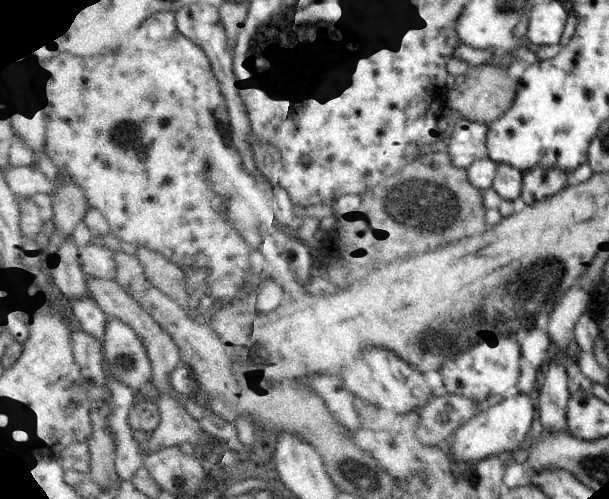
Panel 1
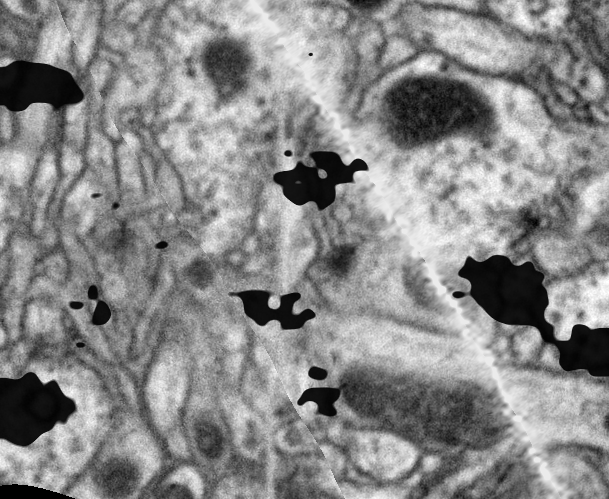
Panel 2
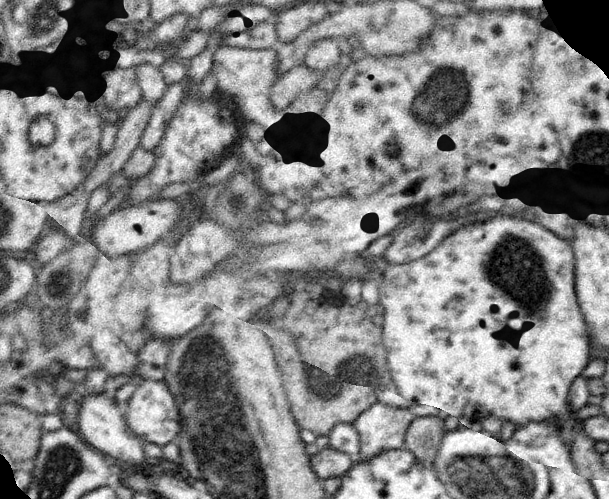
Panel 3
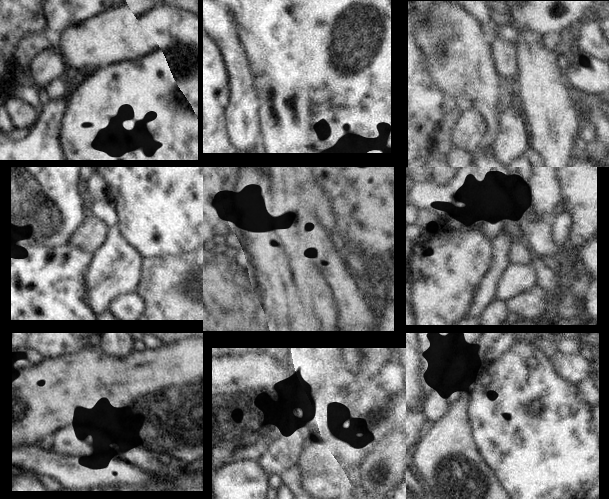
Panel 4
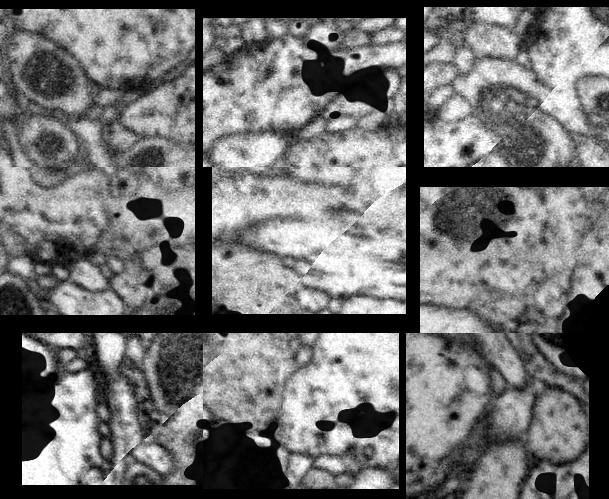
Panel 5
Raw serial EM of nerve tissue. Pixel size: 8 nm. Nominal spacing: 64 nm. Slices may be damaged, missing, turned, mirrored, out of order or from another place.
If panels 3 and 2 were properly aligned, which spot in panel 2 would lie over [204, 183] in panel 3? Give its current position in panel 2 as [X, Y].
[169, 290]

